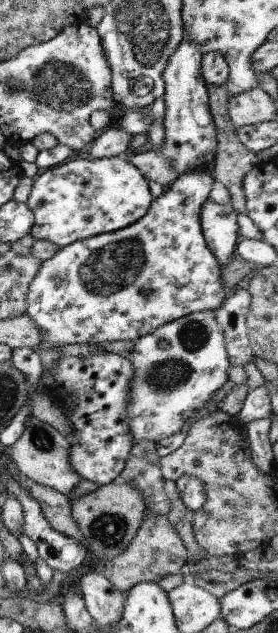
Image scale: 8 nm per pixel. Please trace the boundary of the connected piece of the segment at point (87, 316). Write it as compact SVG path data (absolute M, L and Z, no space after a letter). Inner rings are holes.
M208 167L203 169L189 169L184 173L180 173L172 185L161 194L160 197L153 200L148 208L148 211L137 222L131 226L110 232L98 234L94 237L84 238L77 242L60 247L59 250L47 260L40 264L39 270L28 286L25 297L25 312L27 318L30 318L37 330L40 332L40 343L35 347L37 356L41 365L41 376L35 388L38 394L47 392L49 387L53 387L53 367L63 358L59 351L59 347L67 345L100 345L103 343L112 343L115 341L132 341L150 334L156 328L159 328L165 323L172 322L178 318L190 315L191 313L200 313L201 311L214 311L220 307L220 304L225 300L227 292L224 291L221 284L220 264L216 261L212 252L207 248L206 242L202 237L201 227L199 224L199 211L201 205L207 200L208 194L213 186L212 172Z

